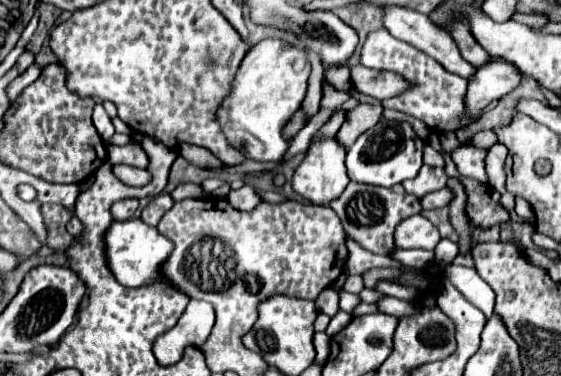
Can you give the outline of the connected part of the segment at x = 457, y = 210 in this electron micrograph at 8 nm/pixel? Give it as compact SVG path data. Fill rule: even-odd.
M448 178L446 186L452 188L452 192L454 192L454 200L448 204L450 224L454 226L458 238L460 238L458 240L460 254L468 254L470 252L470 244L472 244L474 226L470 224L470 220L466 216L466 192L462 188L462 182L458 182L458 178Z

